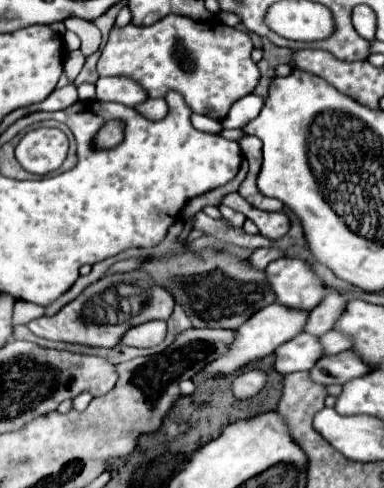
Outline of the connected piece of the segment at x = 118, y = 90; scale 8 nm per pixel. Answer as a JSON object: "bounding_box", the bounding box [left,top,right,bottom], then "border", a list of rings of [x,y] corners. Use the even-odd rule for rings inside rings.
{"bounding_box":[97,75,147,107],"border":[[[123,75],[121,77],[99,77],[97,99],[135,107],[147,99],[147,91],[135,79],[129,79]]]}

